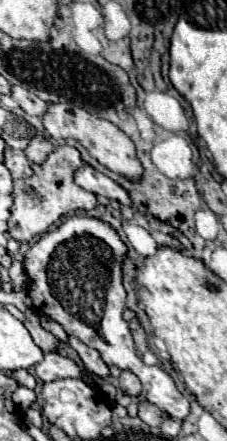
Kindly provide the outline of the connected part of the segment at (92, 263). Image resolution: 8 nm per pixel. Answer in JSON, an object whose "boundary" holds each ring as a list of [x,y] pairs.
{"boundary":[[[71,216],[57,230],[41,236],[23,258],[27,272],[27,294],[33,310],[59,322],[69,336],[77,336],[95,348],[107,366],[133,372],[143,384],[143,396],[175,420],[189,414],[189,400],[177,390],[171,376],[161,366],[145,366],[135,352],[129,324],[123,320],[125,288],[121,284],[121,264],[127,246],[117,232],[97,218]]]}

